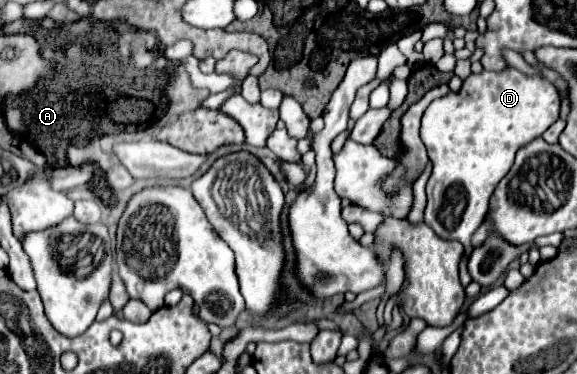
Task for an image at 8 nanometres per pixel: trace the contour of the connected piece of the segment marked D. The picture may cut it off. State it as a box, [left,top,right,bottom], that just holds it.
[420,68,560,254]

